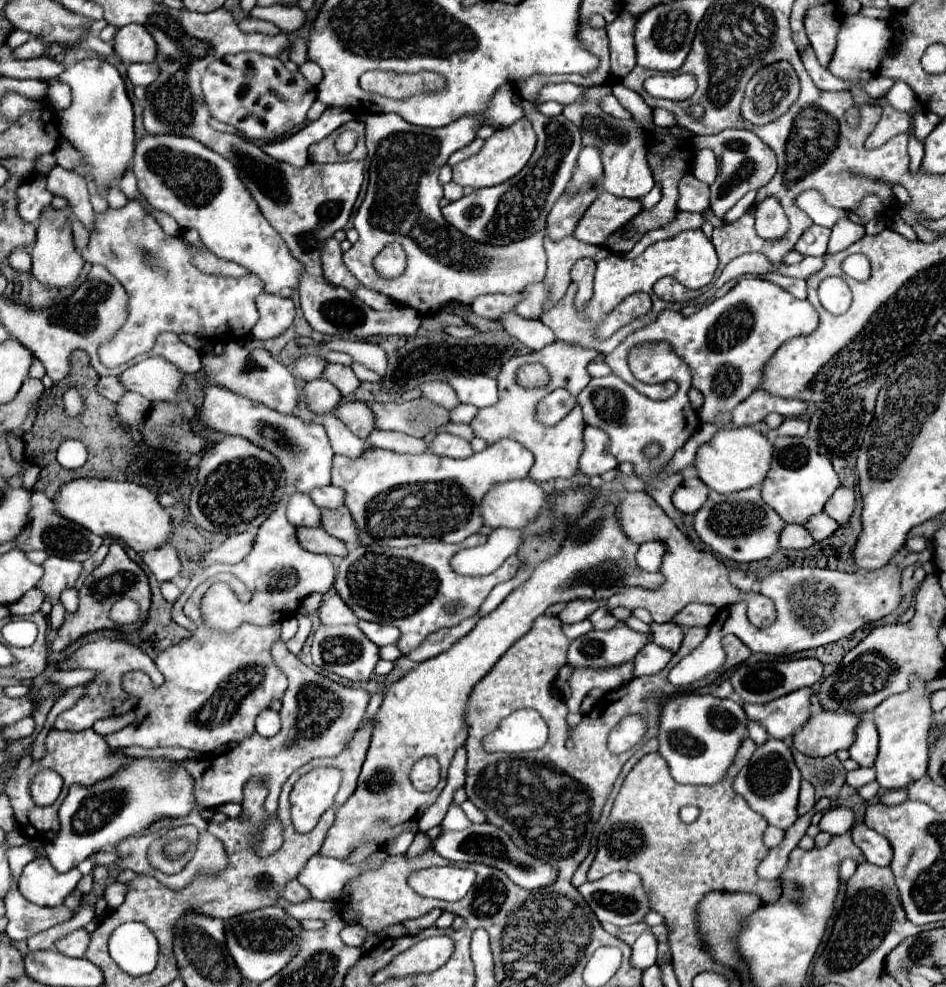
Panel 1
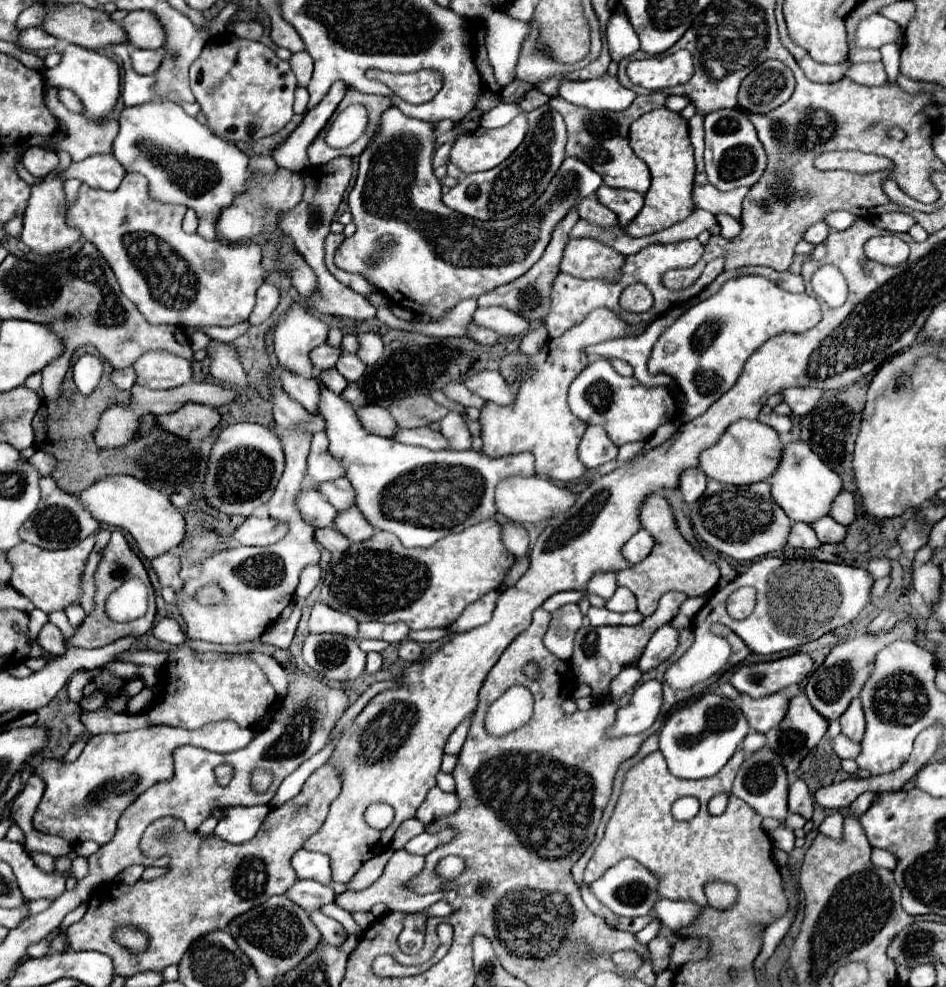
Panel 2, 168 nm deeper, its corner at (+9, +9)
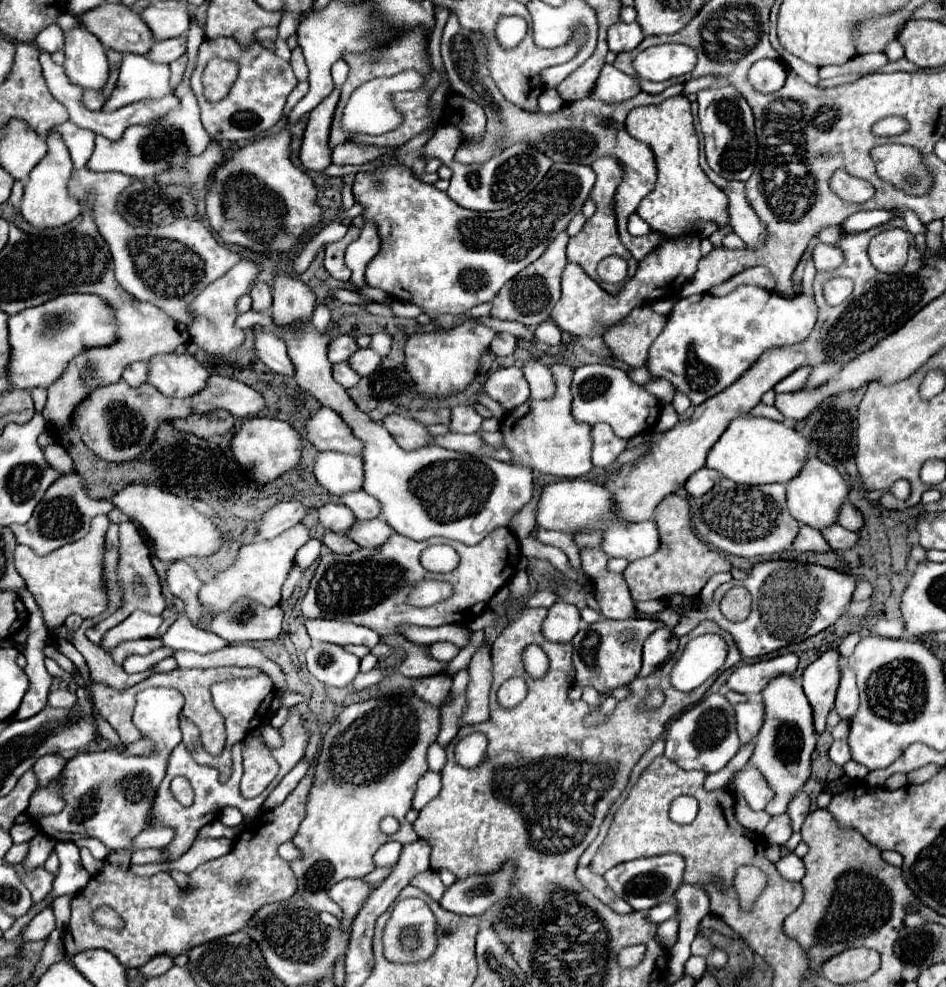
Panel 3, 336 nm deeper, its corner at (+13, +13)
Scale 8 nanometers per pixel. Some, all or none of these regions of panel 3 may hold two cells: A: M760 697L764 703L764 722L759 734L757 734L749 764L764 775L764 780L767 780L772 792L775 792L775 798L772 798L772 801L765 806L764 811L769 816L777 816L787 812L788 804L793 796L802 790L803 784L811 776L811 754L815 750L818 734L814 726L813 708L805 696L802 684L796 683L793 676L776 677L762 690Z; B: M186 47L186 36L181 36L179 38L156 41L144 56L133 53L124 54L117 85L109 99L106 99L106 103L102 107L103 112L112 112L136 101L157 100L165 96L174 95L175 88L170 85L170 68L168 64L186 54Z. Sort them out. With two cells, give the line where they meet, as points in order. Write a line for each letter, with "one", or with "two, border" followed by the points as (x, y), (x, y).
A: one
B: two, border (144, 57), (156, 61), (167, 64)

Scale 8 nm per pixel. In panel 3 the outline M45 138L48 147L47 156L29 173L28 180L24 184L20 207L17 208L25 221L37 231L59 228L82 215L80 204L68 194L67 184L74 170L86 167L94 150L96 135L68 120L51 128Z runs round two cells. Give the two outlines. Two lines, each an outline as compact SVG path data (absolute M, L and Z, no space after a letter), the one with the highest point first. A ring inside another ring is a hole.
M69 120L51 128L48 134L51 133L58 133L65 145L67 145L74 170L86 167L86 163L94 150L95 133L72 124Z
M58 133L48 134L45 138L48 147L47 156L29 173L28 180L24 184L20 207L17 208L25 221L37 231L59 228L71 223L78 215L82 215L80 204L69 196L67 190L68 181L74 171L69 149Z

